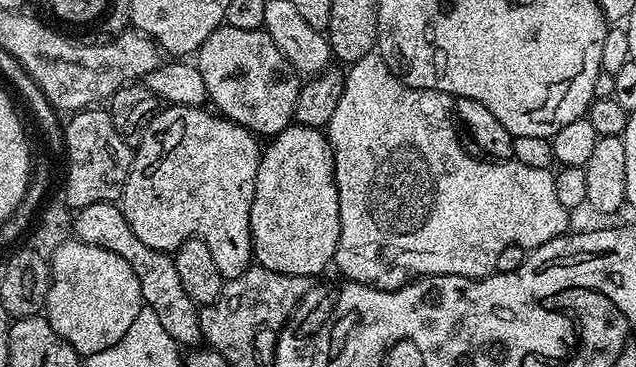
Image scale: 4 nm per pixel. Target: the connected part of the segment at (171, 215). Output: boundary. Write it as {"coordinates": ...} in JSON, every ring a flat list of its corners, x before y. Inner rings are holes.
{"coordinates":[[168,105,161,108,160,112,156,114,156,118,150,123,150,127,141,137,139,145,135,146,132,155,132,166,128,172,126,187,124,188,122,208,130,227,134,231,134,235,138,235,138,239,142,239,142,243,146,243,146,247,154,247,161,251,175,251,184,241,197,237,202,239,202,243,206,243,206,247,210,247,210,255,214,255,214,263,218,266,220,274,226,279,231,279,242,275,254,261,252,232,250,231,250,207,256,190,262,145,249,129,243,129,241,125,228,120,227,117,217,115,215,112,212,112,213,114,207,113,206,110,207,108,194,105]]}

